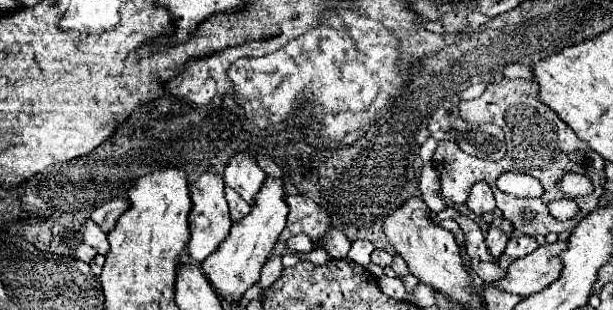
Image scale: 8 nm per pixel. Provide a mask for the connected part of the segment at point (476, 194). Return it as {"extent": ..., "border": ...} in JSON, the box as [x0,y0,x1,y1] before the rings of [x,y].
{"extent":[466,181,496,215],"border":[[[486,181],[474,183],[472,189],[470,189],[470,195],[466,199],[466,205],[476,215],[482,215],[486,211],[494,211],[496,209],[496,201],[494,201],[494,195],[492,195],[490,185]]]}

